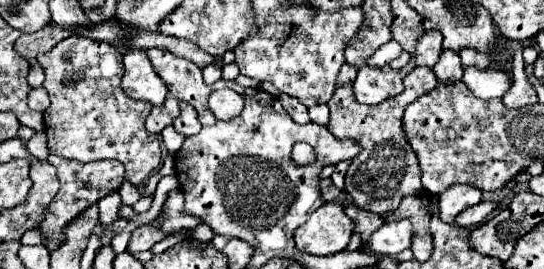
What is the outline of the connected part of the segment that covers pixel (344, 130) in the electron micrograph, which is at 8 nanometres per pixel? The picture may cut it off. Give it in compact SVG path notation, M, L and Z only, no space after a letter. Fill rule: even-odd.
M344 64L338 74L336 92L332 100L328 102L328 108L330 108L328 130L334 136L350 138L360 146L358 156L352 158L352 164L346 172L344 192L352 196L358 208L364 208L374 214L384 214L384 212L394 210L394 206L398 206L398 202L406 194L418 194L418 190L422 190L418 158L406 140L406 132L402 128L402 114L408 104L412 104L416 98L436 88L438 78L432 68L416 66L404 78L404 92L398 98L390 98L378 106L366 106L366 104L356 102L354 92L352 92L356 72L358 72L356 66Z

